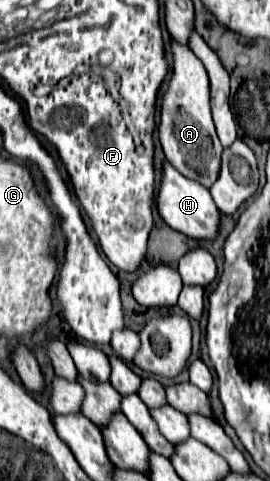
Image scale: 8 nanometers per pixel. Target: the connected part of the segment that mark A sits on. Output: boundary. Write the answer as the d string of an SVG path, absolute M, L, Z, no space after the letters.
M170 38L170 48L172 48L172 64L170 64L172 74L168 88L162 96L158 138L168 162L172 162L172 166L176 166L180 174L184 174L186 178L194 178L206 188L210 188L210 184L218 178L222 144L216 136L214 122L210 116L208 76L202 62L194 56L194 52L186 44L180 44L178 40Z

